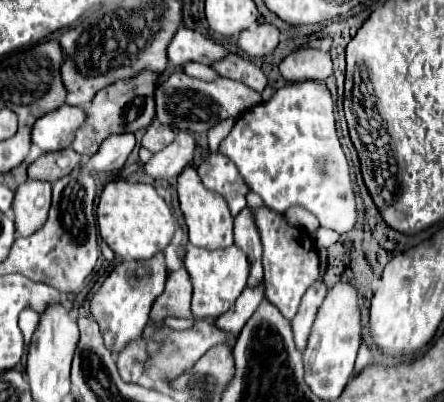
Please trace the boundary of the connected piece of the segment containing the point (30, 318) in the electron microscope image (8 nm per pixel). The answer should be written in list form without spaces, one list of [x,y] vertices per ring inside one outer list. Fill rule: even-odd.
[[[25,309],[21,315],[19,315],[19,329],[25,337],[25,345],[31,343],[31,337],[33,337],[33,331],[37,329],[37,323],[39,323],[39,315],[31,309]]]

